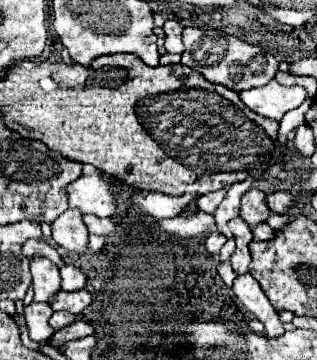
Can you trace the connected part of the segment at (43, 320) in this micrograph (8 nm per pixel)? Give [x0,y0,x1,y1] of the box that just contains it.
[25,302,55,342]

